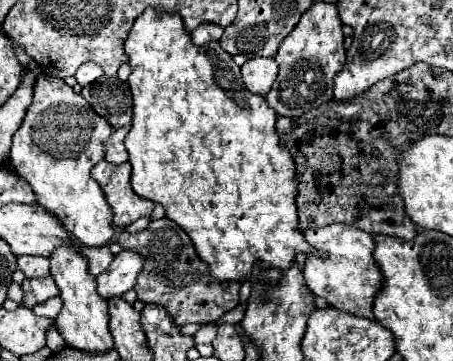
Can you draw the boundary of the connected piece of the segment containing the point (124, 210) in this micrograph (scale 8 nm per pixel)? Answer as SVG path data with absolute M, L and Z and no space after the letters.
M100 161L92 169L92 177L102 187L112 211L114 225L126 227L140 217L150 217L154 211L154 203L138 197L130 185L130 163L112 165L108 161Z

